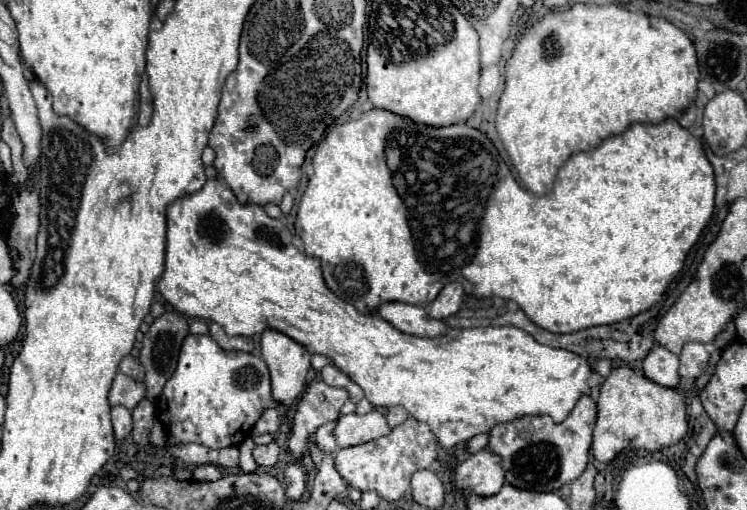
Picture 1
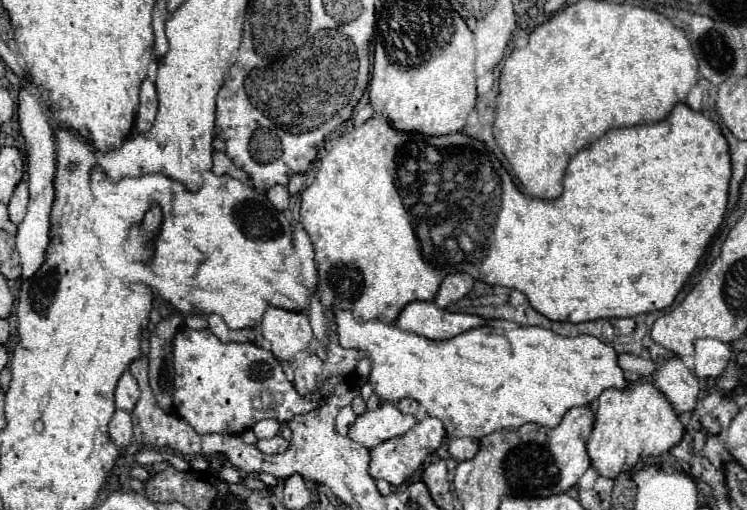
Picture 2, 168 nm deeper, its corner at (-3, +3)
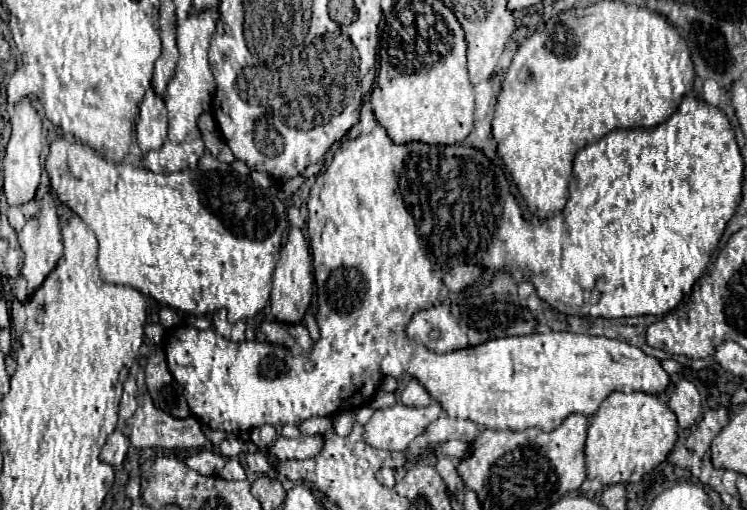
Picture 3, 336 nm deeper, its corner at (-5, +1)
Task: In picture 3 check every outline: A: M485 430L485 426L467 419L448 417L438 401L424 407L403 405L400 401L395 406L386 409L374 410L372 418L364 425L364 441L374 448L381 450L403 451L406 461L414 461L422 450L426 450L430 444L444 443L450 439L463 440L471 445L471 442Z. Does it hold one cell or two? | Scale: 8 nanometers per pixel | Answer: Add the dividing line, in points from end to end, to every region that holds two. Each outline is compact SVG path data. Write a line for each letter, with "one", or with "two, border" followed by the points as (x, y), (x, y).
A: two, border (444, 413), (432, 421), (404, 452)

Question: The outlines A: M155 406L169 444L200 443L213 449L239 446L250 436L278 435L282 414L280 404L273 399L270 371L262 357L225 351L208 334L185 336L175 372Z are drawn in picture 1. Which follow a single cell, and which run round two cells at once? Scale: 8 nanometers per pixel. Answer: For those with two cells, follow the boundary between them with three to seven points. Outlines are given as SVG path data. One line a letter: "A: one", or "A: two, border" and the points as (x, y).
A: two, border (280, 409), (277, 407), (267, 408), (252, 425), (251, 435)

